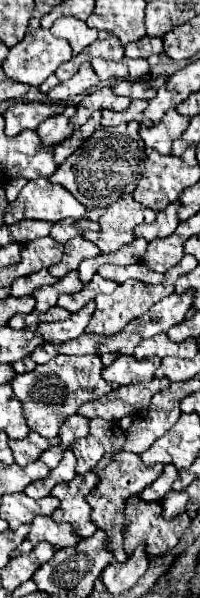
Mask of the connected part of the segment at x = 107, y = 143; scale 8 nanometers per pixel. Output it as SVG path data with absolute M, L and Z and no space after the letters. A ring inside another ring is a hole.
M138 121L122 123L118 127L100 127L94 131L66 163L58 167L58 171L50 177L50 183L58 183L66 187L84 207L108 207L124 193L134 191L138 179L142 177L146 165L146 145L138 133Z

